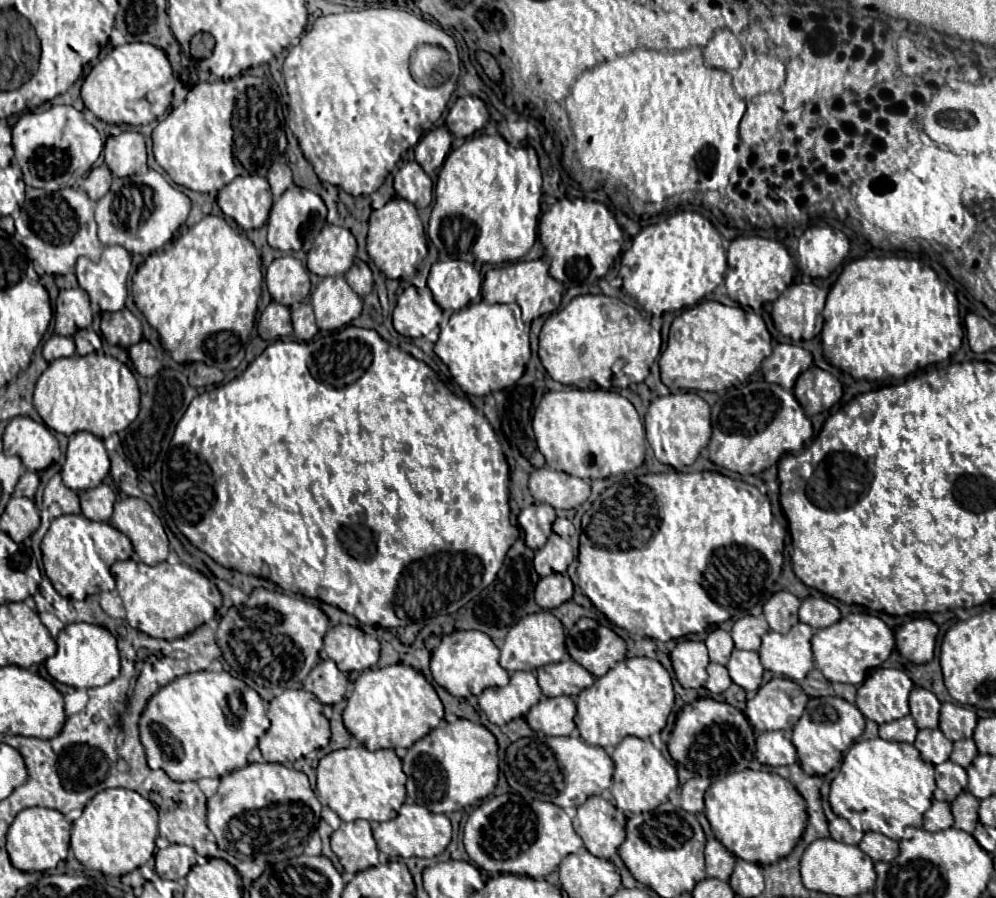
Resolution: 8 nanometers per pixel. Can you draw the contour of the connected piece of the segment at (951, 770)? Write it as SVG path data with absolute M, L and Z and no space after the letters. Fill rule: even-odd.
M952 760L936 766L936 792L934 798L942 802L952 802L960 792L966 790L966 770Z

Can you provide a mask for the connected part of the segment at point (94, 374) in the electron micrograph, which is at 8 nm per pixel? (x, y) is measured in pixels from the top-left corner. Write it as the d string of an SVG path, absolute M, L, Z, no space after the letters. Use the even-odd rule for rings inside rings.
M104 352L88 356L68 356L52 360L42 372L34 390L34 408L44 424L60 434L74 434L80 430L92 432L98 438L108 438L114 432L128 428L140 411L140 390L130 369ZM130 378L130 384L124 382Z

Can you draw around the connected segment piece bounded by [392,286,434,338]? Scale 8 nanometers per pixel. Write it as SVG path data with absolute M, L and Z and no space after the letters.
M414 286L406 288L400 294L392 318L394 318L396 332L402 336L410 336L410 338L426 336L428 328L432 328L432 324L434 324L432 318L428 320L428 318L420 316L420 294Z

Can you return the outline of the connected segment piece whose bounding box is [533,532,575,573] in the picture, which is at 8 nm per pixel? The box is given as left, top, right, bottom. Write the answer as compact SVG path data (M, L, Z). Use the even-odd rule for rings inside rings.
M552 532L546 546L535 554L533 564L536 562L548 564L555 572L565 573L574 560L575 554L571 545L559 535Z

